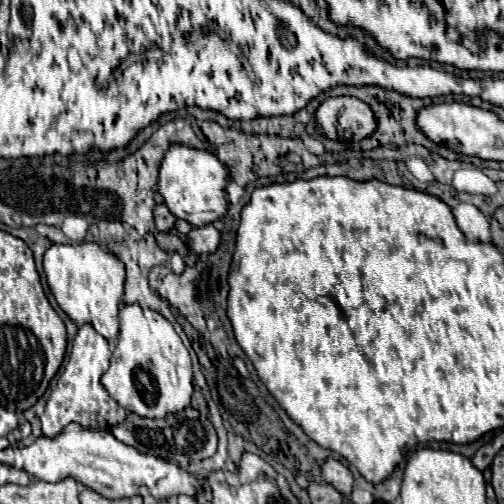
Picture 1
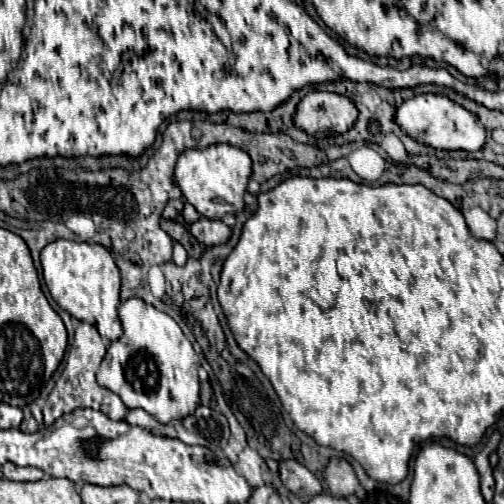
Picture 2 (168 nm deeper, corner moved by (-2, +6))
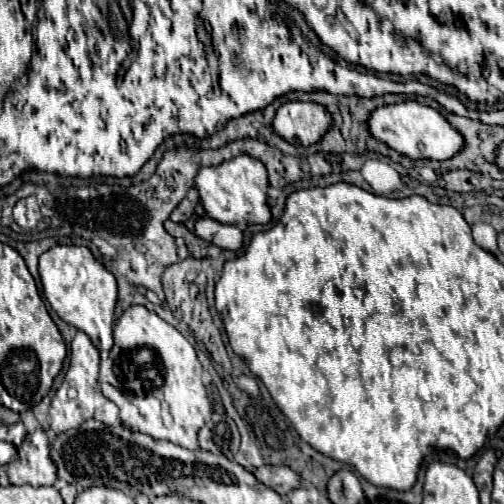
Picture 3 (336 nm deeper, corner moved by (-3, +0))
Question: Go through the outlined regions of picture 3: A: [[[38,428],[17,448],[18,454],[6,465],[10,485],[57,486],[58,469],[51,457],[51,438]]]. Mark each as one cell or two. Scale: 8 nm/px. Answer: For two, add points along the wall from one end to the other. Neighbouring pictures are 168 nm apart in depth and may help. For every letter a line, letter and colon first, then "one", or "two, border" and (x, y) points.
A: one

